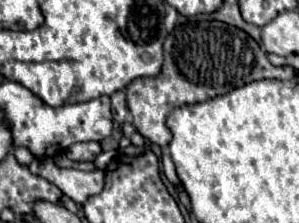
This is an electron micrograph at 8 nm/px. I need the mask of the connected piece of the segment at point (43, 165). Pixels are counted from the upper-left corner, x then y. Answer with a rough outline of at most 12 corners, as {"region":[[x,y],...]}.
{"region":[[35,158],[30,171],[75,204],[103,190],[103,170],[57,168]]}

